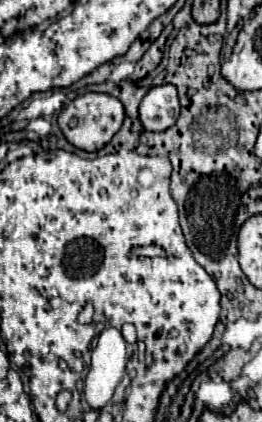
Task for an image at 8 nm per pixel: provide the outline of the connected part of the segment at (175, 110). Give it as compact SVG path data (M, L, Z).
M157 85L147 91L139 105L139 117L147 131L165 131L179 117L179 97L175 85Z

